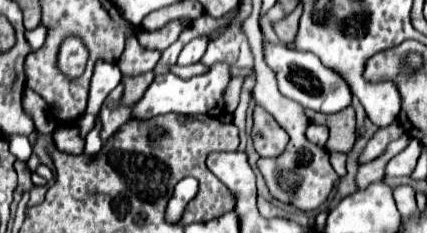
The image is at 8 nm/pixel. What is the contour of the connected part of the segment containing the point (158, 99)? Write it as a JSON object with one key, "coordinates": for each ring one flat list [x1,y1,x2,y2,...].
{"coordinates":[[215,63,211,69,203,75,181,79,173,73,159,75,149,85,147,93,135,103,133,115,135,119,149,119,153,115,165,115,165,113,183,113,183,115,209,115,209,117,221,117,225,111,223,93,231,81,231,71,227,63]]}

